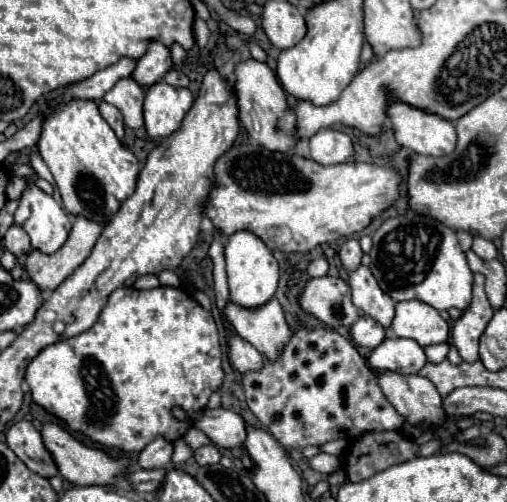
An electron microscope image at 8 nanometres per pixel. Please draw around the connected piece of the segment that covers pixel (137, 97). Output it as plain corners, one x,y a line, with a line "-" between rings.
121,79
103,99
123,113
127,127
143,127
143,89
137,81

